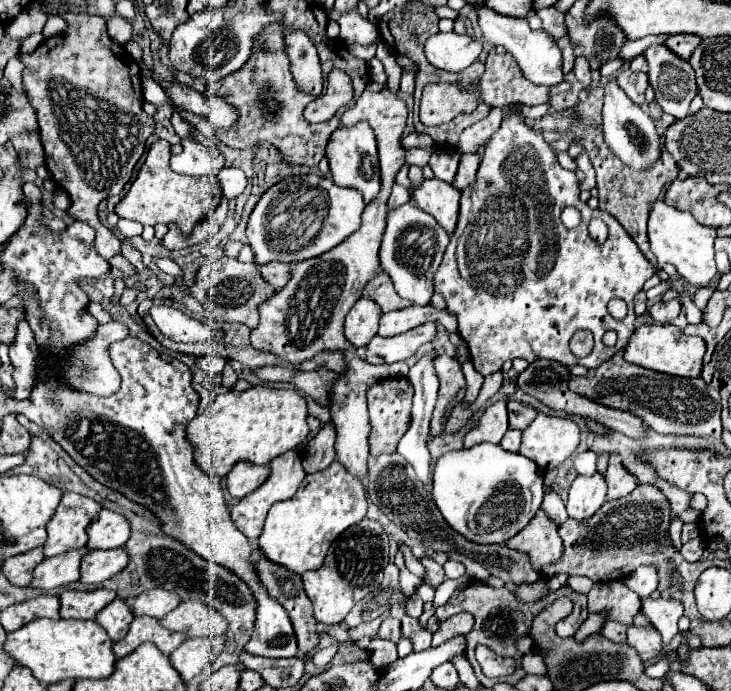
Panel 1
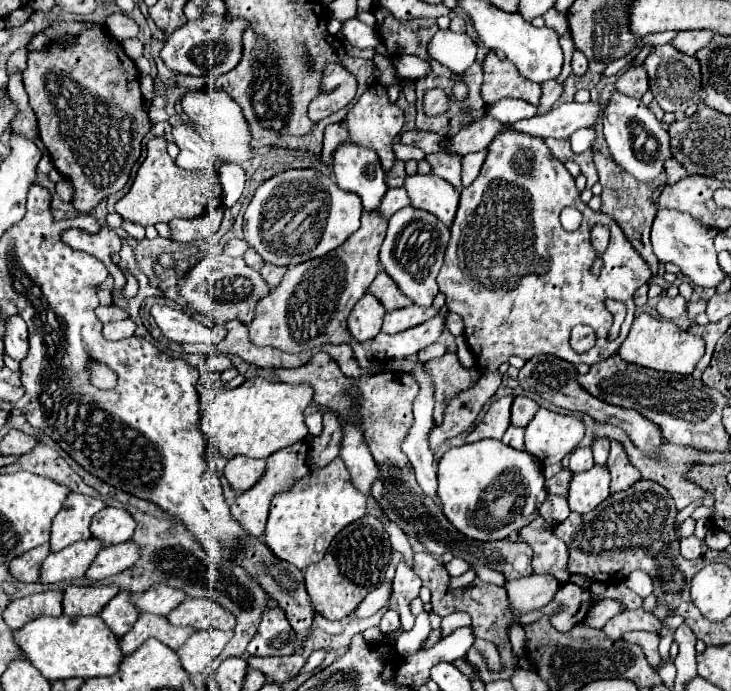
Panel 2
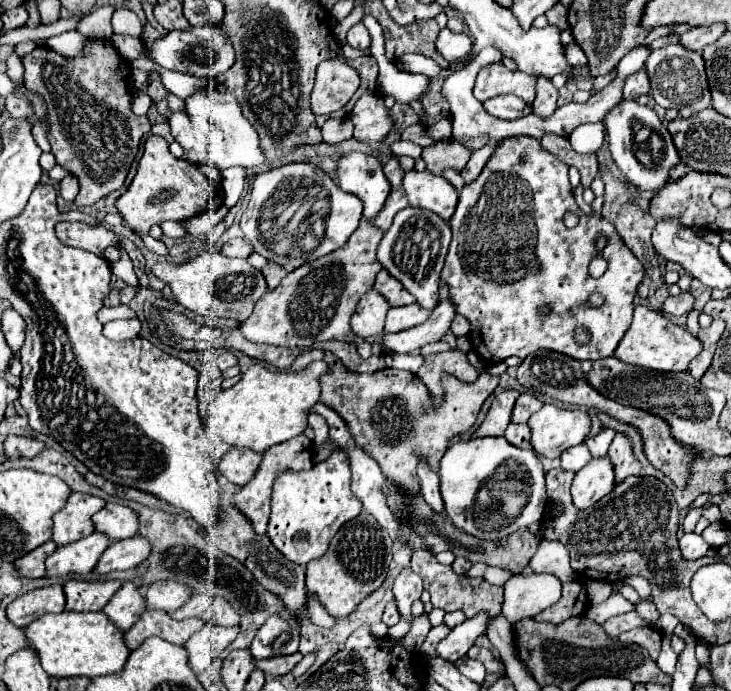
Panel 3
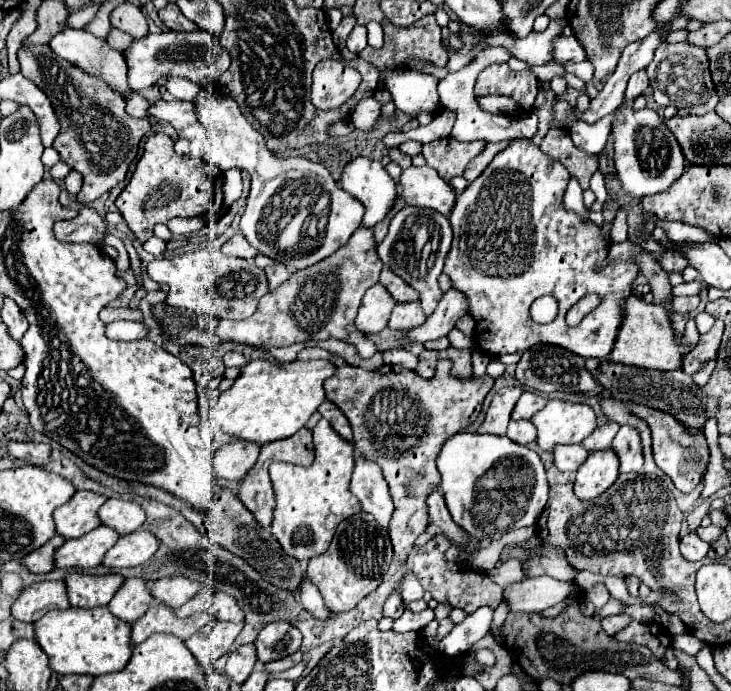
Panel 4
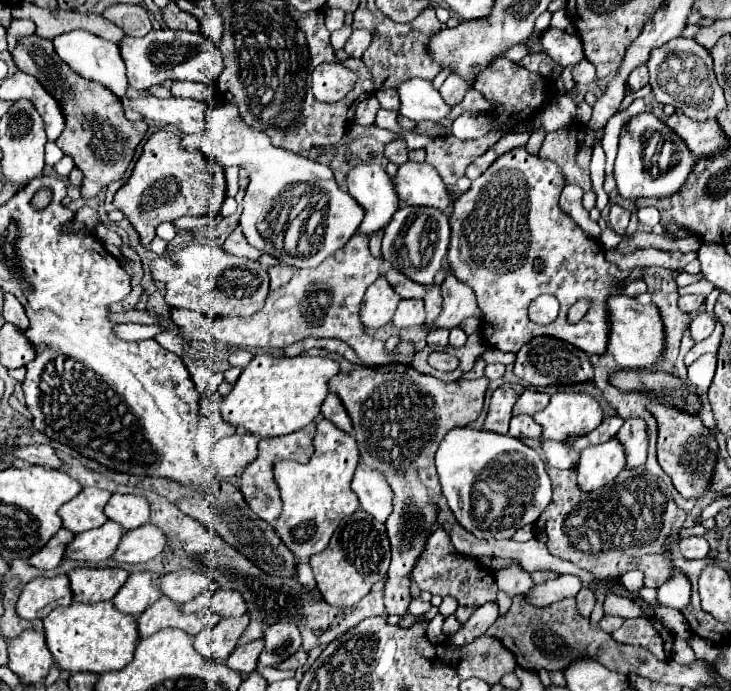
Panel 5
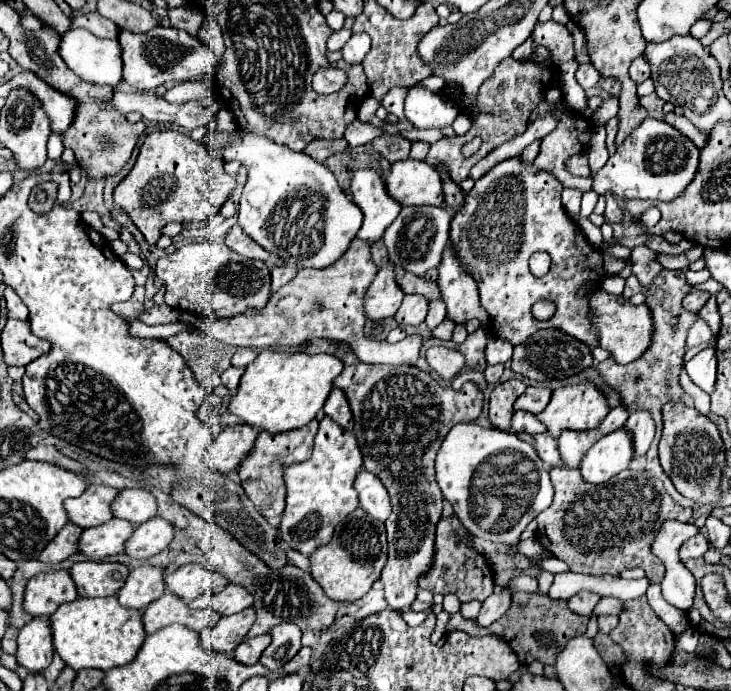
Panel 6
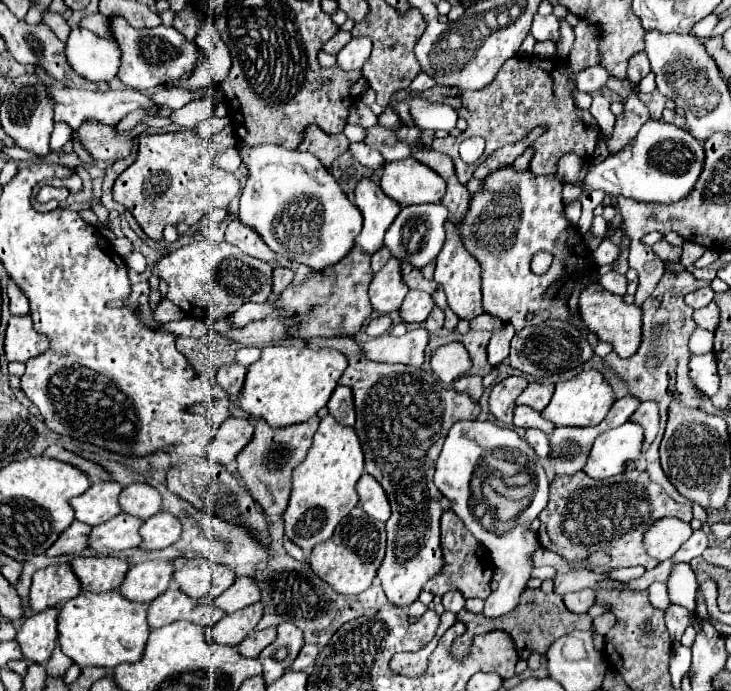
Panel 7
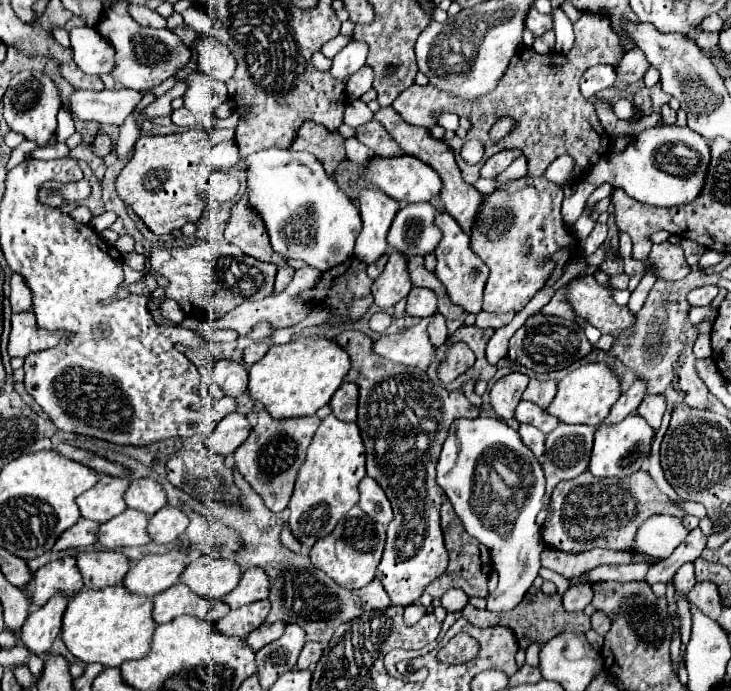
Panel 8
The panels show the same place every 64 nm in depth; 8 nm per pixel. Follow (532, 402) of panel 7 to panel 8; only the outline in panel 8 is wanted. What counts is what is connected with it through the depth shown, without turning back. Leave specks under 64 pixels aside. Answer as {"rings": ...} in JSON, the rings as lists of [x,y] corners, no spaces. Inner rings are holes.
{"rings":[[[532,378],[528,388],[522,394],[522,400],[530,400],[530,402],[538,404],[540,408],[548,408],[550,402],[554,400],[556,392],[558,392],[556,380],[536,380],[536,378]]]}

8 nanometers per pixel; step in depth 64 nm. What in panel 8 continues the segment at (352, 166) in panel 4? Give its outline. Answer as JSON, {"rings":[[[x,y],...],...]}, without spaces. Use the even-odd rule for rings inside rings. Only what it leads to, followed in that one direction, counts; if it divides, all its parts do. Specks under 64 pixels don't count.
{"rings":[[[362,190],[358,202],[362,216],[362,232],[356,240],[354,256],[370,266],[382,254],[386,254],[386,234],[400,204],[380,190]]]}

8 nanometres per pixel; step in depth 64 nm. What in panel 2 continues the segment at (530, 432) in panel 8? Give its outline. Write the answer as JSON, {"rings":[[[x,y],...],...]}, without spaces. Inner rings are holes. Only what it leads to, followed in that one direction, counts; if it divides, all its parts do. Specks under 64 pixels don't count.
{"rings":[[[576,448],[574,452],[568,454],[568,468],[576,474],[576,472],[582,472],[582,470],[588,470],[592,468],[592,452],[590,448]]]}

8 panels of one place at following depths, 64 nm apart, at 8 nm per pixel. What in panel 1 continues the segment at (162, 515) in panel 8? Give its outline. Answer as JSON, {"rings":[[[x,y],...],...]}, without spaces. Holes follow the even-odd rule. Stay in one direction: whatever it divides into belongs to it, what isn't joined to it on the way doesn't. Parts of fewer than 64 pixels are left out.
{"rings":[[[114,548],[114,550],[92,550],[84,560],[82,560],[82,576],[80,582],[84,584],[98,584],[120,570],[124,570],[130,562],[130,556],[126,548]]]}

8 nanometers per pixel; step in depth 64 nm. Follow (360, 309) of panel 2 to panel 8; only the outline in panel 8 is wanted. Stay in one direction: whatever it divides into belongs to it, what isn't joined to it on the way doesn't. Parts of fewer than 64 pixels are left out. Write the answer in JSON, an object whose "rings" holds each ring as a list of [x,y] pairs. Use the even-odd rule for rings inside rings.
{"rings":[[[390,252],[386,268],[372,284],[374,302],[380,308],[390,308],[400,298],[408,296],[410,288],[412,288],[412,282],[408,276],[408,260],[404,258],[402,252]]]}

